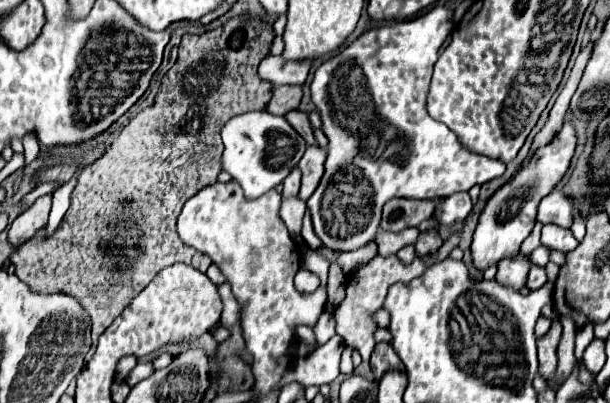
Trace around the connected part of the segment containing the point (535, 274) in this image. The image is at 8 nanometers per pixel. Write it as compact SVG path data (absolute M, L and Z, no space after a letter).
M531 264L527 286L529 286L531 290L537 290L537 288L541 288L545 282L547 282L547 276L545 276L545 268L541 268L541 266L537 266L537 264Z

